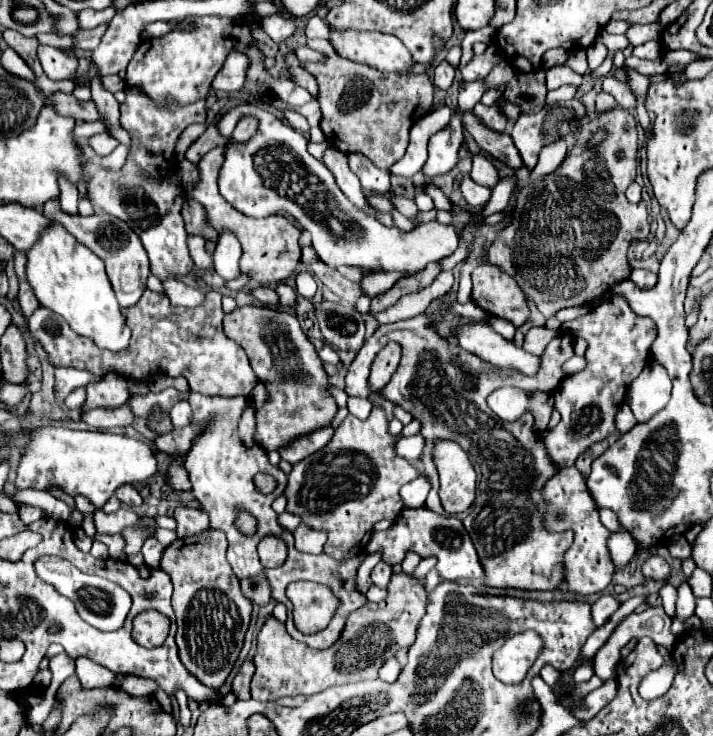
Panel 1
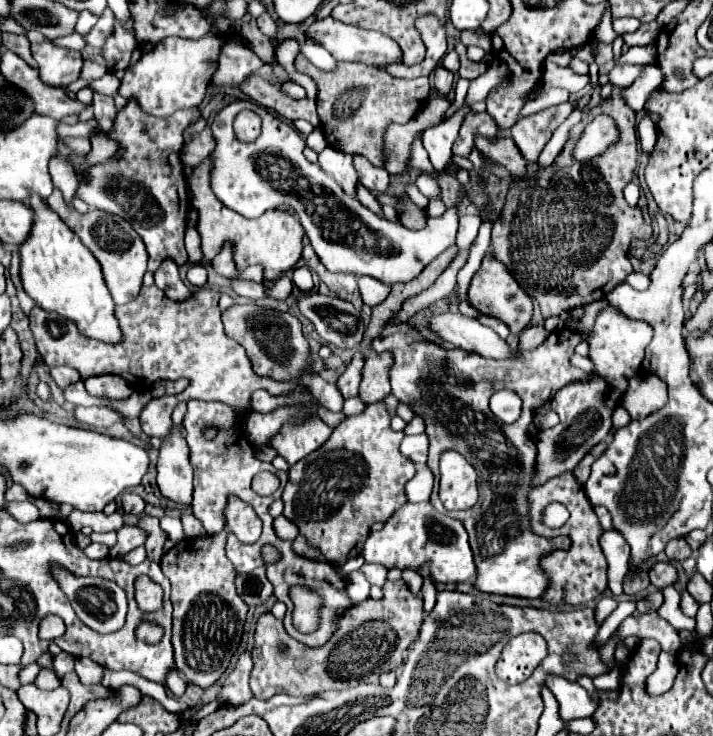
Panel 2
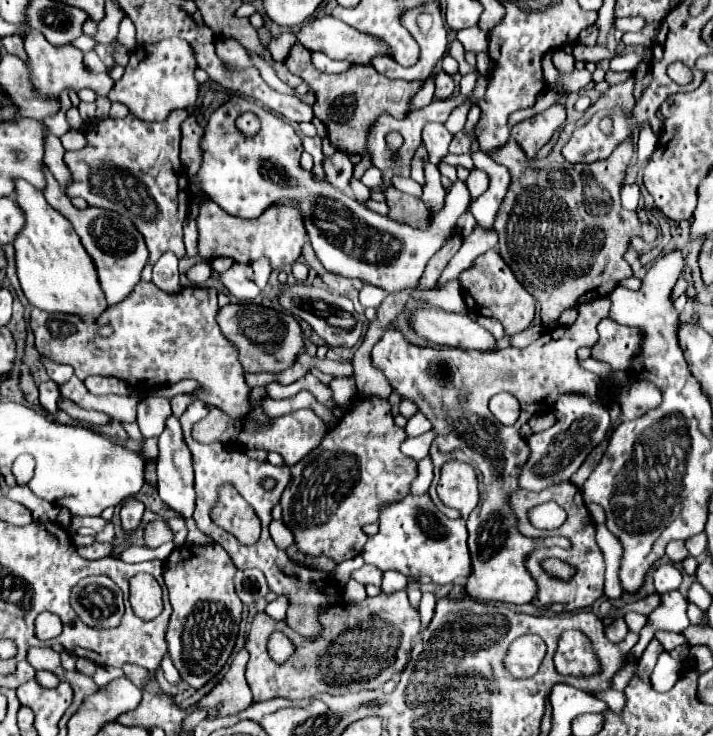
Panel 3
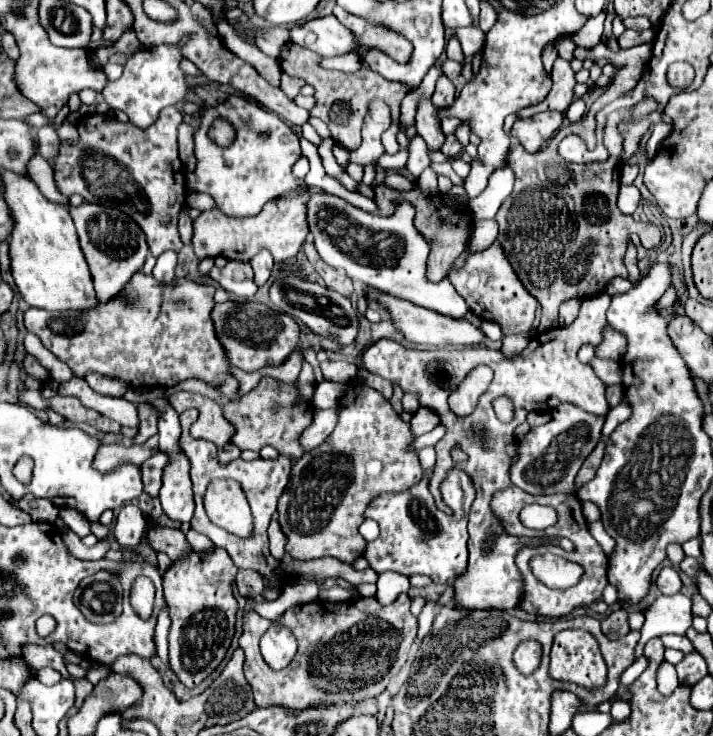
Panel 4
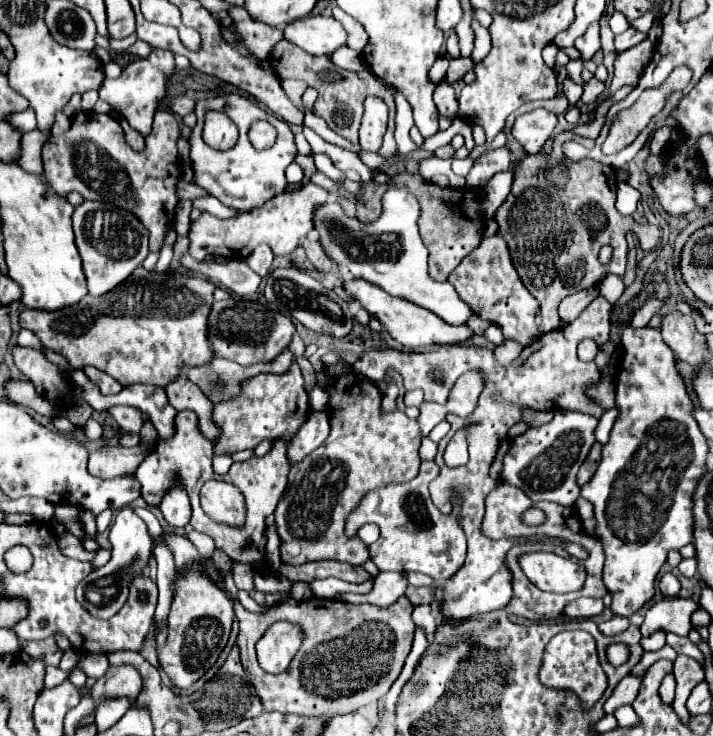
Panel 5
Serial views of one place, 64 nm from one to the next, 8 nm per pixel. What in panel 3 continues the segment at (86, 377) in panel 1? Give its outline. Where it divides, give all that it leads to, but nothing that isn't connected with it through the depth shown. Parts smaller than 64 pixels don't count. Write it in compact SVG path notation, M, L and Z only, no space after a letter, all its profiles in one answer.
M42 358L42 362L44 362L44 366L46 366L48 376L50 376L56 384L64 384L64 382L68 382L68 380L74 376L72 368L68 368L68 366L64 366L64 364L54 364L54 362L50 362L48 358Z

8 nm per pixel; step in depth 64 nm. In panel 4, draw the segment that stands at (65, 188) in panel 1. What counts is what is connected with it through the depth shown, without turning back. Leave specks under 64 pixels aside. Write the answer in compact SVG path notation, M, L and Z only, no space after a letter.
M50 126L38 130L38 144L40 144L40 154L48 162L56 160L56 152L60 152L60 138Z

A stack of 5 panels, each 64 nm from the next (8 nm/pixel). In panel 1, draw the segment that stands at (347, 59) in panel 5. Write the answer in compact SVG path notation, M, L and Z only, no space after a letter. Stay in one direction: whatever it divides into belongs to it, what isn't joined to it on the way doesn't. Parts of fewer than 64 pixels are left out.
M308 46L298 48L296 50L296 58L300 60L300 66L304 66L306 62L324 62L324 56L318 54L318 52L314 52L314 50L310 50Z

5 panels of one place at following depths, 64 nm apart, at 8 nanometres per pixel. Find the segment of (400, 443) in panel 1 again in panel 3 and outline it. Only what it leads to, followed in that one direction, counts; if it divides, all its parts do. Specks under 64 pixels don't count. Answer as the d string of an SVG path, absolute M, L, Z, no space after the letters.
M426 432L418 438L406 438L404 444L402 444L402 452L410 458L414 458L416 462L420 462L422 458L428 456L428 450L430 450L430 444L434 440L434 432Z

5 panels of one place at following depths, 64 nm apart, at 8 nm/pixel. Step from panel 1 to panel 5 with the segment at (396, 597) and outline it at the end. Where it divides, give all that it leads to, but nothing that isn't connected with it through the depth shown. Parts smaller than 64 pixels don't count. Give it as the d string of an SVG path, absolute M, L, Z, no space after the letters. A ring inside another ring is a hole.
M400 596L398 602L394 602L390 608L378 608L374 604L346 604L340 600L326 600L326 598L308 598L302 602L296 602L292 598L280 602L276 608L272 608L268 614L254 614L242 608L242 604L234 602L236 616L240 620L240 656L242 666L250 678L250 682L256 688L256 694L260 696L260 702L266 712L282 712L282 714L302 714L302 716L336 716L336 714L348 714L358 710L360 706L372 704L380 700L394 680L400 676L404 660L412 648L412 638L416 624L412 622L412 604L406 596ZM278 620L286 620L292 624L298 624L304 630L304 644L298 650L292 664L282 674L268 674L264 672L256 658L254 658L254 644L262 638L266 628Z

